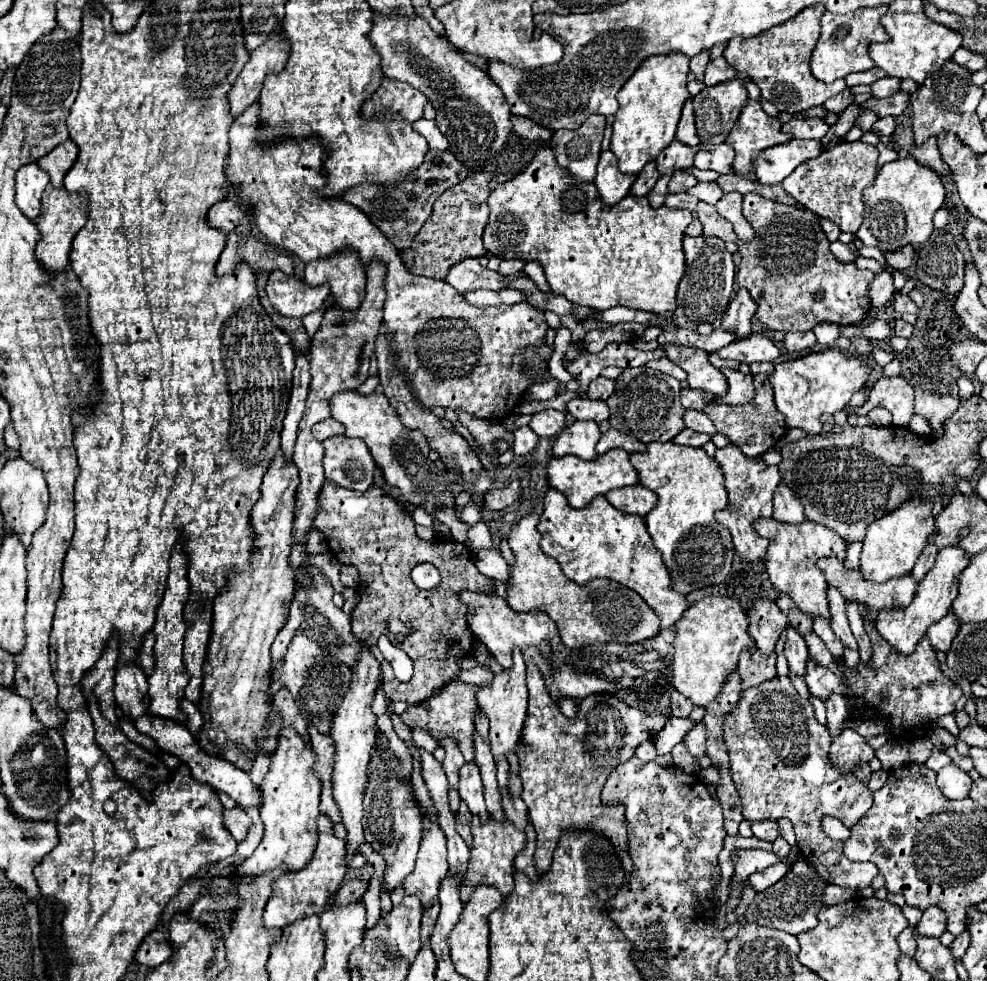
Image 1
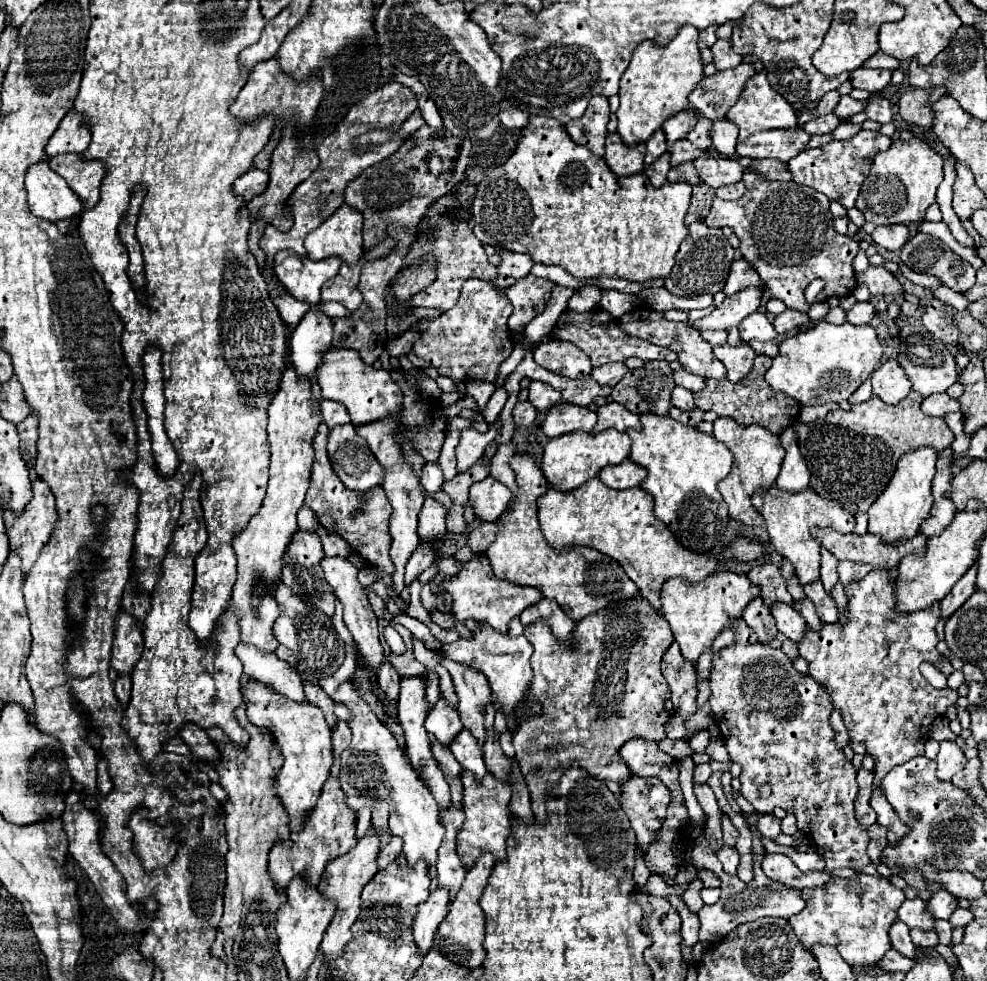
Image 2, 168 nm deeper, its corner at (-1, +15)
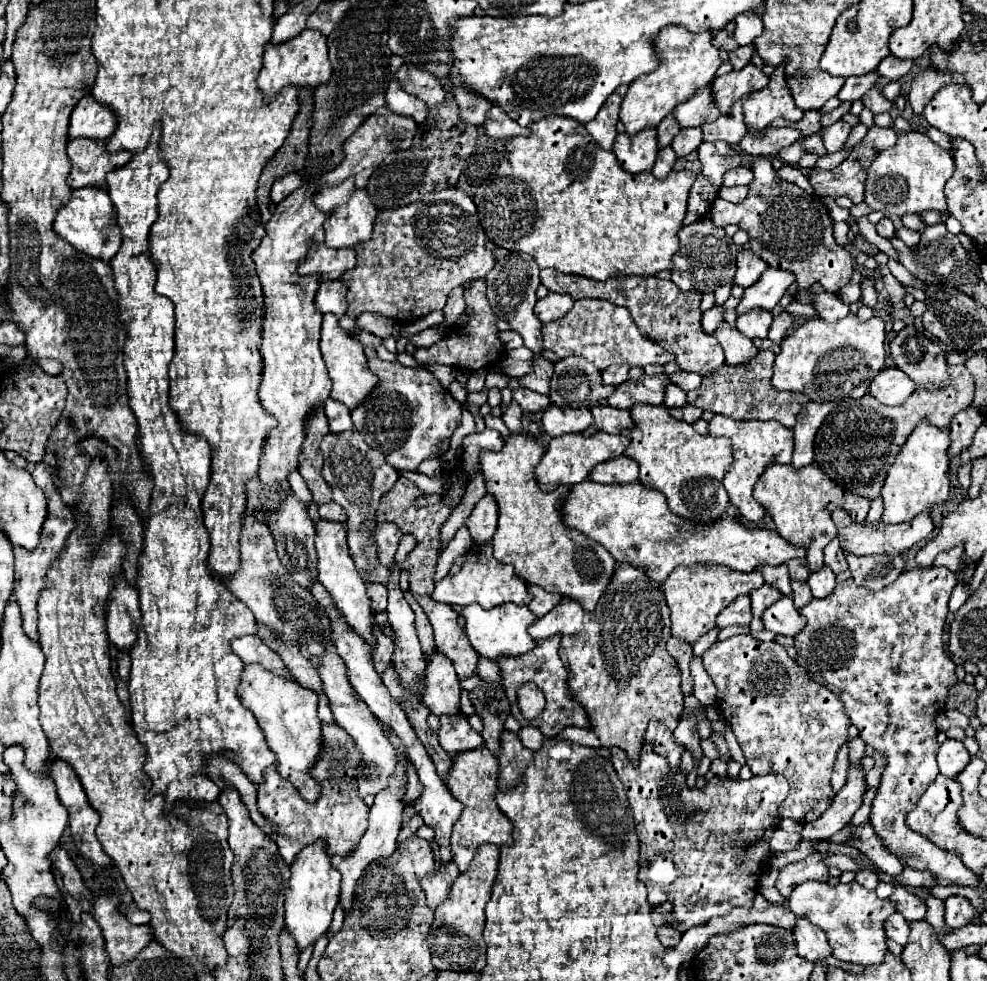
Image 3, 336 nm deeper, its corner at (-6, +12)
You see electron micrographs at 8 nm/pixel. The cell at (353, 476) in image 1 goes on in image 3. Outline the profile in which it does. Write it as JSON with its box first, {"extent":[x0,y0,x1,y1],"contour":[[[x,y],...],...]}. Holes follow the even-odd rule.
{"extent":[322,430,398,584],"contour":[[[346,430],[340,434],[326,434],[322,444],[324,452],[324,470],[322,476],[332,486],[334,502],[338,502],[346,512],[346,528],[348,528],[348,546],[350,556],[356,562],[356,568],[364,582],[380,582],[386,584],[390,570],[378,562],[376,544],[368,538],[368,532],[376,526],[376,508],[382,494],[386,494],[394,482],[398,480],[398,472],[386,464],[382,452],[370,448],[356,430]]]}

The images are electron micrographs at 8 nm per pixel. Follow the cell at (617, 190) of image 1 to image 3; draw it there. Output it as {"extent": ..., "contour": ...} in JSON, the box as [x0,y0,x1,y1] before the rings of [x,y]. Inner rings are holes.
{"extent":[612,128,658,172],"contour":[[[646,128],[638,132],[636,136],[628,134],[618,134],[612,152],[616,154],[620,166],[626,172],[646,172],[654,166],[658,146],[656,146],[656,130]]]}

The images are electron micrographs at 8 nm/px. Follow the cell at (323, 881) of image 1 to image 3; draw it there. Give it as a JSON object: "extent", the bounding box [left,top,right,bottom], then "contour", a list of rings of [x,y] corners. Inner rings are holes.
{"extent":[258,722,370,866],"contour":[[[322,722],[322,734],[324,750],[316,766],[312,768],[312,776],[322,786],[322,796],[318,802],[304,802],[290,782],[280,780],[276,764],[266,768],[266,780],[262,786],[258,786],[258,812],[274,826],[274,832],[270,836],[278,844],[278,852],[288,866],[296,860],[298,852],[306,844],[316,840],[322,840],[326,844],[328,856],[346,856],[358,846],[358,840],[362,838],[362,832],[368,824],[370,808],[358,798],[356,780],[348,768],[350,760],[362,760],[360,752],[356,750],[352,738],[336,724]]]}

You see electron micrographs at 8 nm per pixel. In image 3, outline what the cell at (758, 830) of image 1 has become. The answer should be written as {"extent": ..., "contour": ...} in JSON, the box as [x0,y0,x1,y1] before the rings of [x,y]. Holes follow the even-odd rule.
{"extent":[768,828,800,852],"contour":[[[776,828],[774,830],[774,836],[768,840],[772,852],[792,850],[792,848],[796,848],[798,842],[800,842],[800,834],[790,834],[790,832],[784,832],[782,828]]]}

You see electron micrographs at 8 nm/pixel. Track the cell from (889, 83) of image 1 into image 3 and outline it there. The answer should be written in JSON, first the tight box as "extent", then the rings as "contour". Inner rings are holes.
{"extent":[838,70,880,102],"contour":[[[876,70],[870,72],[870,74],[866,74],[866,76],[852,76],[852,78],[846,78],[844,90],[838,94],[838,98],[840,98],[842,102],[846,102],[846,100],[848,100],[848,102],[858,100],[860,96],[864,96],[866,90],[874,88],[878,82],[880,82],[880,78],[878,78]]]}

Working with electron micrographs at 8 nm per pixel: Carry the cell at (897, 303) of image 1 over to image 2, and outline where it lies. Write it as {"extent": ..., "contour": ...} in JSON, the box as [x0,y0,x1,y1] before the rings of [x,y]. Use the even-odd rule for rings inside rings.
{"extent":[855,265,903,295],"contour":[[[869,265],[863,273],[857,273],[855,277],[857,277],[857,283],[867,285],[871,295],[901,295],[903,293],[903,287],[895,279],[895,275],[883,267]]]}

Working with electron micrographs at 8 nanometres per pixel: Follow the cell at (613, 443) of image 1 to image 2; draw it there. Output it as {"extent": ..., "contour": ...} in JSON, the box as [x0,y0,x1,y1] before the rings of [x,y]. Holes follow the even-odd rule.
{"extent":[593,401,641,433],"contour":[[[615,401],[599,407],[599,409],[597,409],[597,417],[599,417],[599,419],[597,419],[597,425],[595,425],[593,433],[601,433],[601,431],[605,431],[605,429],[609,429],[609,427],[613,427],[613,429],[617,429],[617,431],[627,431],[629,427],[641,429],[639,417],[637,417],[635,413],[629,413],[623,405],[619,405],[619,403],[615,403]]]}

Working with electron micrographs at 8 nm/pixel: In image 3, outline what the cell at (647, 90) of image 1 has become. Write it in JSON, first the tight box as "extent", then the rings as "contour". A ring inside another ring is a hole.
{"extent":[620,26,722,136],"contour":[[[666,26],[656,36],[654,44],[656,44],[656,50],[658,50],[658,56],[660,56],[660,66],[654,72],[644,74],[638,80],[634,80],[634,84],[628,86],[628,92],[626,92],[626,96],[622,100],[622,106],[620,106],[620,120],[624,122],[628,136],[634,136],[644,128],[656,128],[668,114],[672,114],[672,110],[680,102],[690,100],[700,88],[708,86],[716,78],[716,70],[722,64],[722,58],[718,54],[718,50],[712,46],[712,32],[694,34],[694,32],[688,32],[684,26]]]}

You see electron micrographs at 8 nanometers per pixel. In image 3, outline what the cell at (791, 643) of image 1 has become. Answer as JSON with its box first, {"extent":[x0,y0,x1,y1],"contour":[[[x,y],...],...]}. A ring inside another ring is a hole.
{"extent":[762,596,806,636],"contour":[[[782,596],[776,604],[772,604],[764,612],[762,622],[764,622],[764,628],[770,632],[784,634],[784,636],[796,636],[804,628],[806,618],[802,618],[802,614],[794,608],[790,598]]]}

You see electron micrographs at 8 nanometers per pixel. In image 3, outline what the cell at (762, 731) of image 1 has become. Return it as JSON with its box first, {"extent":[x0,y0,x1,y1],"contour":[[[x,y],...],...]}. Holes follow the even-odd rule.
{"extent":[702,634,852,822],"contour":[[[736,634],[736,636],[728,638],[728,640],[724,640],[724,642],[716,642],[712,648],[708,648],[708,650],[704,652],[702,664],[704,664],[706,672],[708,672],[708,676],[712,678],[714,686],[718,688],[718,700],[716,700],[716,702],[718,702],[718,708],[722,710],[722,718],[730,724],[730,728],[732,728],[732,732],[734,732],[734,736],[736,736],[736,740],[738,740],[738,744],[740,744],[740,748],[742,748],[742,752],[744,752],[744,756],[746,756],[746,764],[750,766],[752,774],[782,772],[782,774],[786,776],[786,780],[788,780],[788,784],[790,784],[790,794],[788,794],[788,798],[782,802],[778,814],[780,814],[782,818],[794,818],[794,820],[798,820],[798,822],[802,822],[802,820],[804,820],[804,822],[812,822],[812,820],[816,820],[818,816],[822,816],[822,812],[830,806],[830,800],[832,800],[832,796],[834,796],[834,790],[832,790],[832,786],[830,786],[830,774],[832,774],[832,766],[834,766],[834,760],[836,760],[836,752],[838,752],[838,748],[848,740],[848,726],[852,724],[850,718],[846,716],[846,710],[844,710],[842,700],[838,700],[838,696],[834,696],[834,692],[828,690],[824,684],[812,680],[812,678],[808,676],[808,672],[806,672],[802,666],[798,666],[796,660],[792,660],[792,658],[786,654],[786,650],[784,650],[782,644],[778,644],[778,642],[760,642],[760,640],[756,640],[752,634]]]}

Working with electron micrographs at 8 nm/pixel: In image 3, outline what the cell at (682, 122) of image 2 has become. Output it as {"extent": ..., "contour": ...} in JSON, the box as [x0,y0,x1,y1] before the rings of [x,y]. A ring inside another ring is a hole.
{"extent":[674,86,720,128],"contour":[[[710,86],[702,88],[694,98],[686,100],[686,104],[678,104],[678,108],[674,108],[674,118],[682,128],[694,128],[702,126],[704,122],[714,122],[718,116],[720,114],[714,108]]]}

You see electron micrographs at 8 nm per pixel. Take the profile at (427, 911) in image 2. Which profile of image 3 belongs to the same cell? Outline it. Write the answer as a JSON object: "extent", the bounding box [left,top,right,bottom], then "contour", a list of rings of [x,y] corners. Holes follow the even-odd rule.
{"extent":[422,862,460,910],"contour":[[[452,862],[450,866],[442,866],[434,874],[426,876],[422,880],[422,890],[426,894],[426,906],[430,910],[436,910],[442,902],[446,902],[446,896],[450,896],[450,884],[460,876],[460,870]]]}

